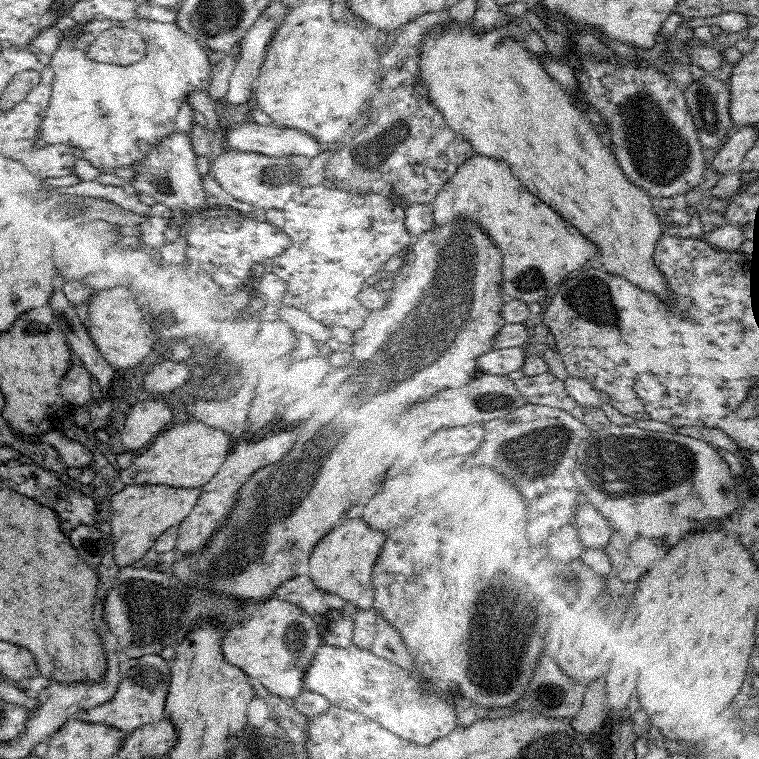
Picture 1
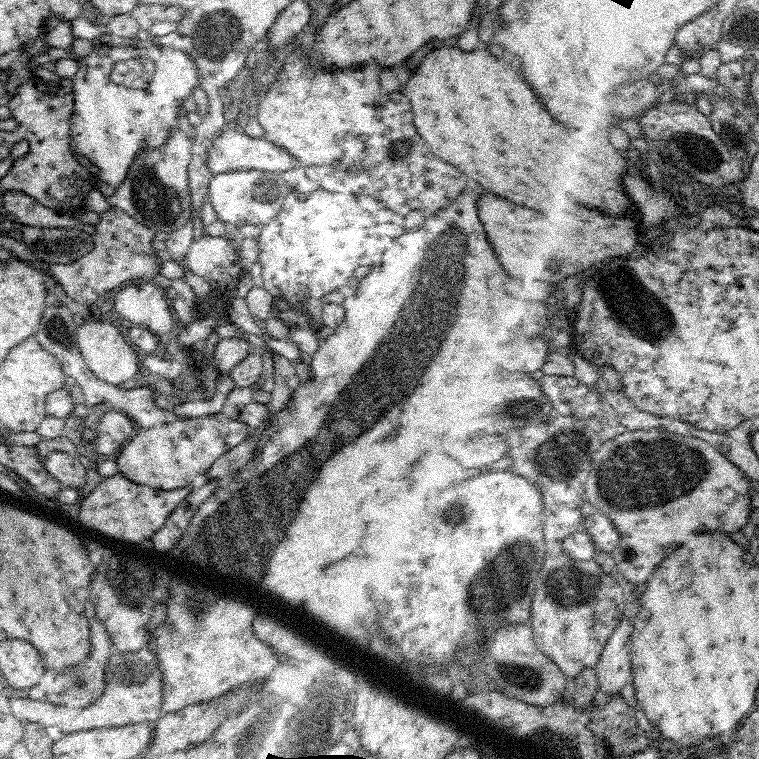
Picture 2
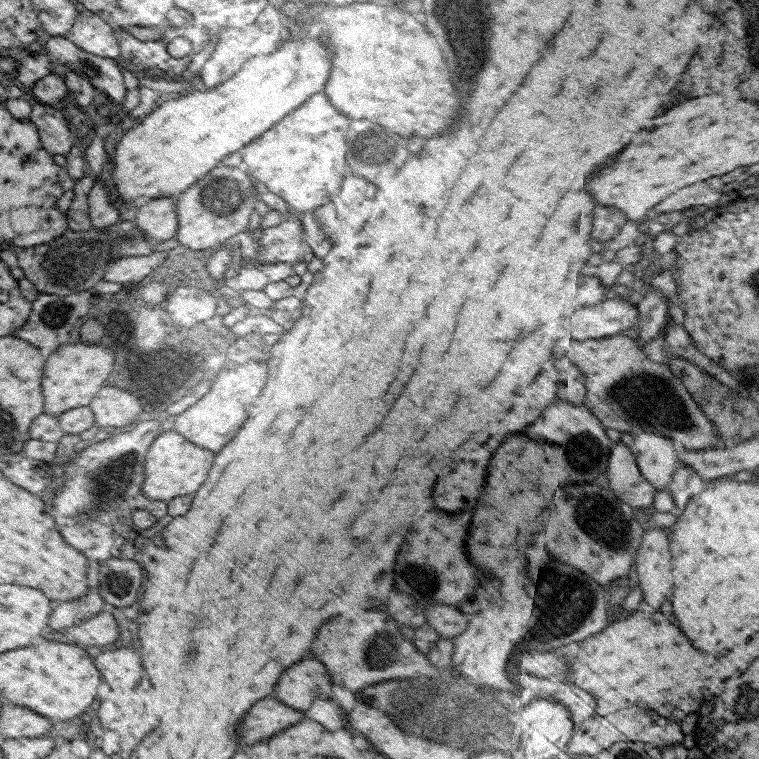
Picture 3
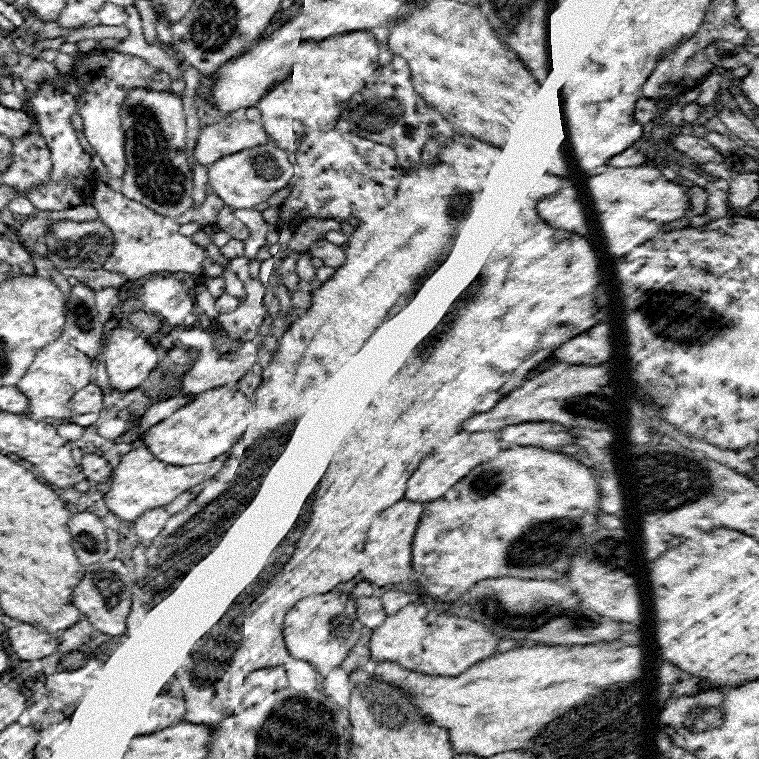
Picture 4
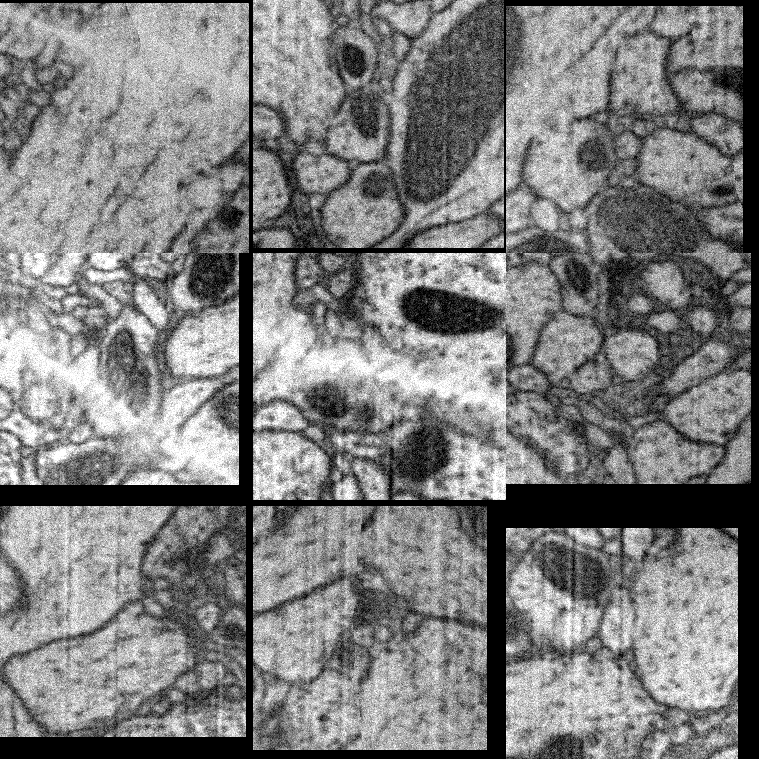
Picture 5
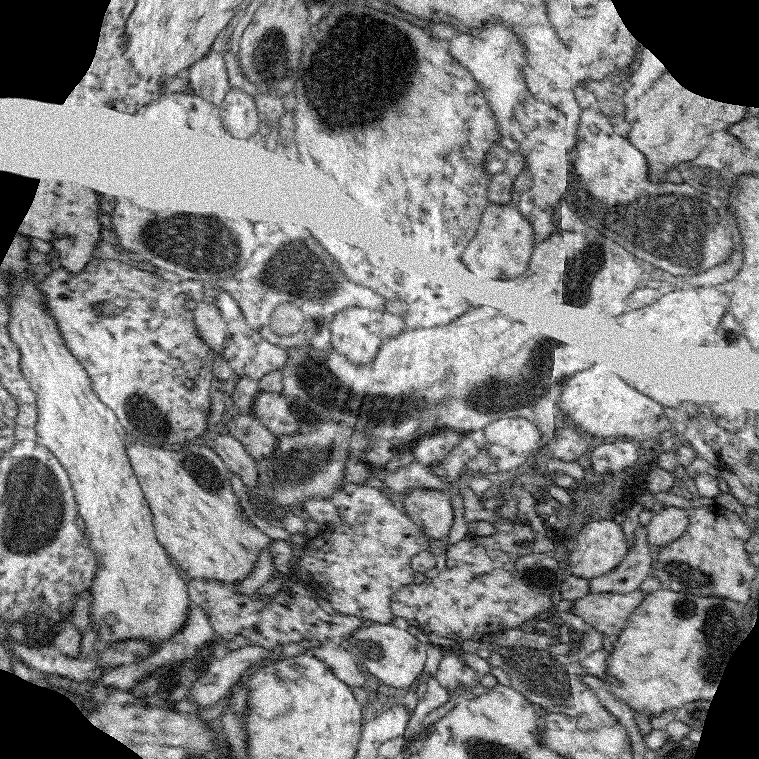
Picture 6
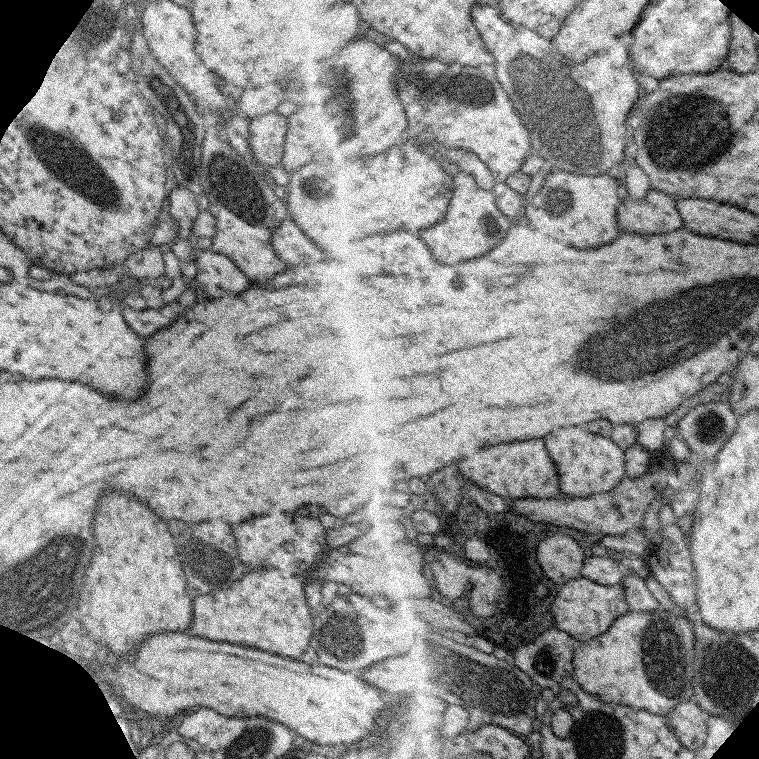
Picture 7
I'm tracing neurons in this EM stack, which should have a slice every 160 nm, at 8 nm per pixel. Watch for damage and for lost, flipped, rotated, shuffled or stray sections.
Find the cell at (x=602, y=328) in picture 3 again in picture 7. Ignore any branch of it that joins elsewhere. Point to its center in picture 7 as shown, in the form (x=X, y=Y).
(x=218, y=276)

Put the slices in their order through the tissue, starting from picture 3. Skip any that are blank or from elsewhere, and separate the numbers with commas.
3, 7, 5, 4, 2, 1, 6

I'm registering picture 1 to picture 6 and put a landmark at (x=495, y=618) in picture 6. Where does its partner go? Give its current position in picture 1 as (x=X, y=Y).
(x=174, y=248)

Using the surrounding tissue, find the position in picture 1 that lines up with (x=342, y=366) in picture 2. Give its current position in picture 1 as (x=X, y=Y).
(x=361, y=344)

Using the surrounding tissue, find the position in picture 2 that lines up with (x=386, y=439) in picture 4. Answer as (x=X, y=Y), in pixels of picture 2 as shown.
(x=349, y=477)

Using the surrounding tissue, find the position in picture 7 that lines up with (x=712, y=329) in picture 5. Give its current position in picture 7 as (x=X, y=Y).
(x=478, y=527)

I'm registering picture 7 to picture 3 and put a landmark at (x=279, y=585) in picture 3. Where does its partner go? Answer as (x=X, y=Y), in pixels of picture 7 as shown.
(x=582, y=299)

